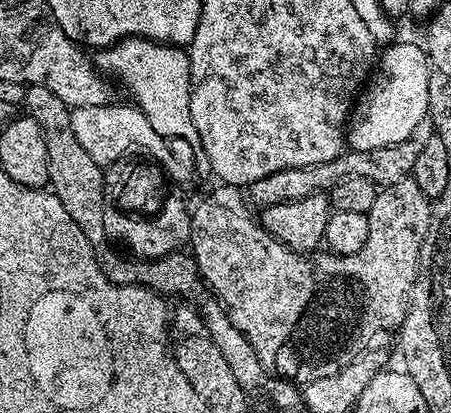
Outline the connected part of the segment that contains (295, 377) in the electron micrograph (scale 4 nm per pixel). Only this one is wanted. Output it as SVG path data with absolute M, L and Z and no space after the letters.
M413 176L378 192L375 207L368 213L367 243L355 255L342 257L328 251L296 253L265 230L254 206L238 186L221 183L216 187L192 210L191 255L202 282L217 292L216 300L224 305L237 330L251 343L261 364L272 372L274 369L278 378L303 387L315 379L336 377L343 367L366 352L365 344L376 333L384 329L400 330L409 313L421 248L433 218L431 199L423 195Z

